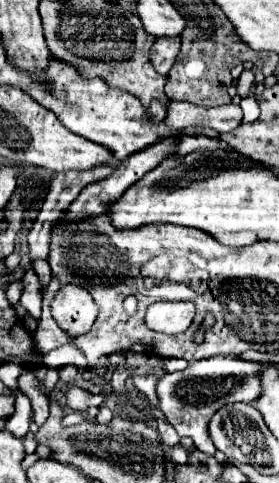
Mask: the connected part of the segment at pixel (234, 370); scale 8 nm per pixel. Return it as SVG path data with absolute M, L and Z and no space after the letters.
M216 355L212 359L204 359L196 365L186 367L184 371L176 371L160 377L156 387L160 409L164 411L170 425L178 431L178 435L190 437L200 451L214 455L216 449L208 439L208 421L224 405L232 405L236 401L244 401L244 403L254 401L256 395L260 393L260 385L256 377L258 371L260 371L258 363L248 363L238 355Z

